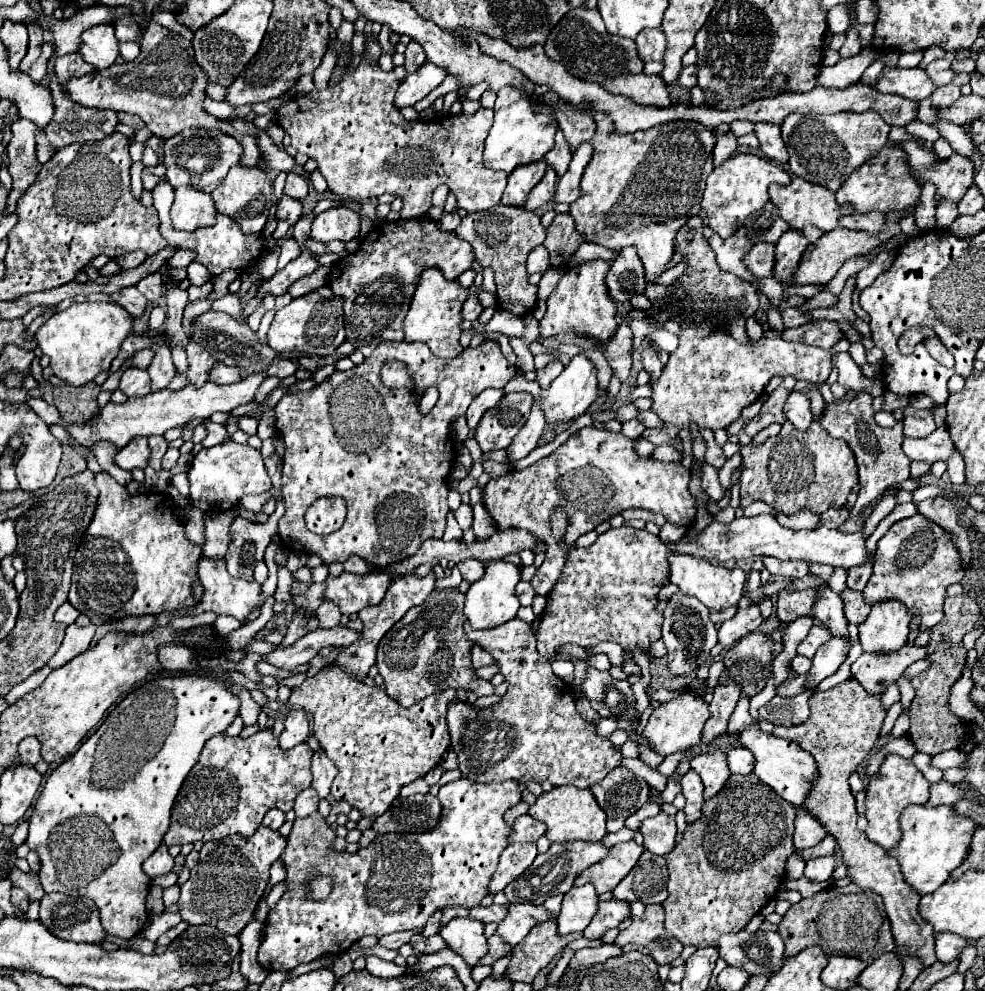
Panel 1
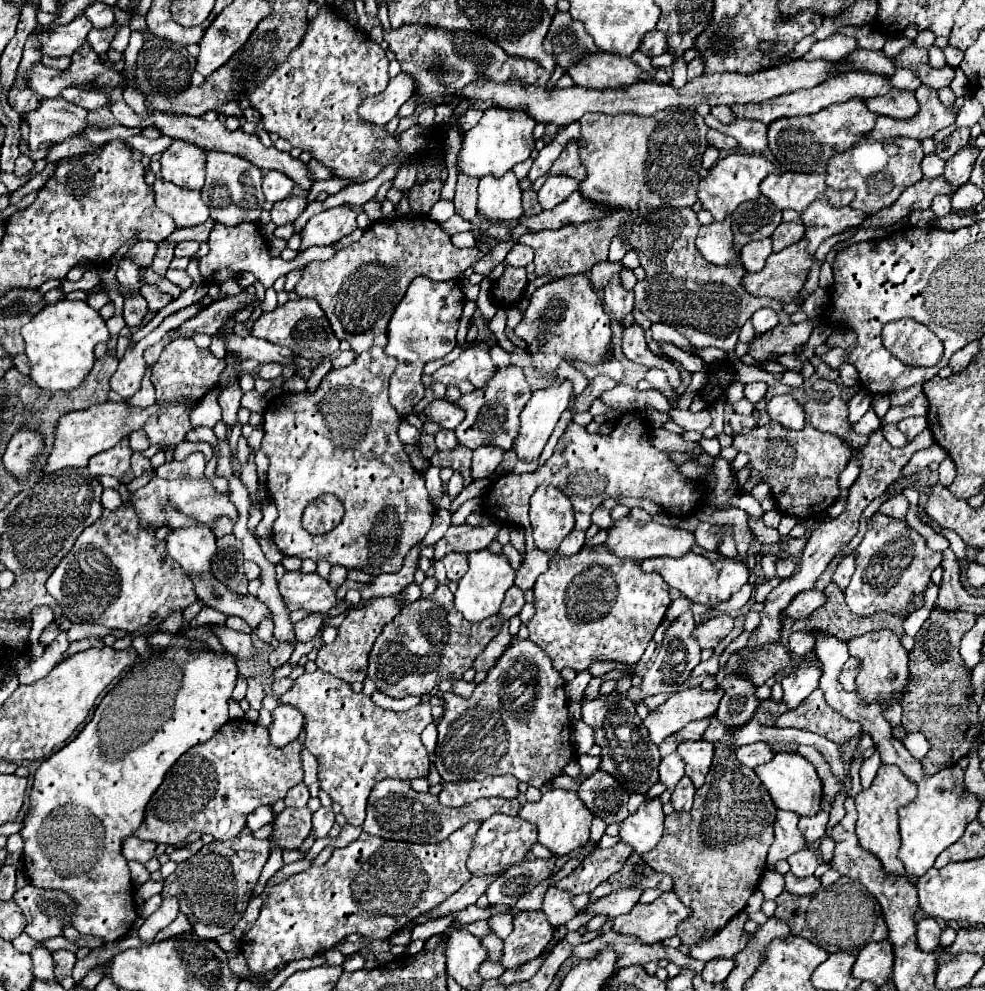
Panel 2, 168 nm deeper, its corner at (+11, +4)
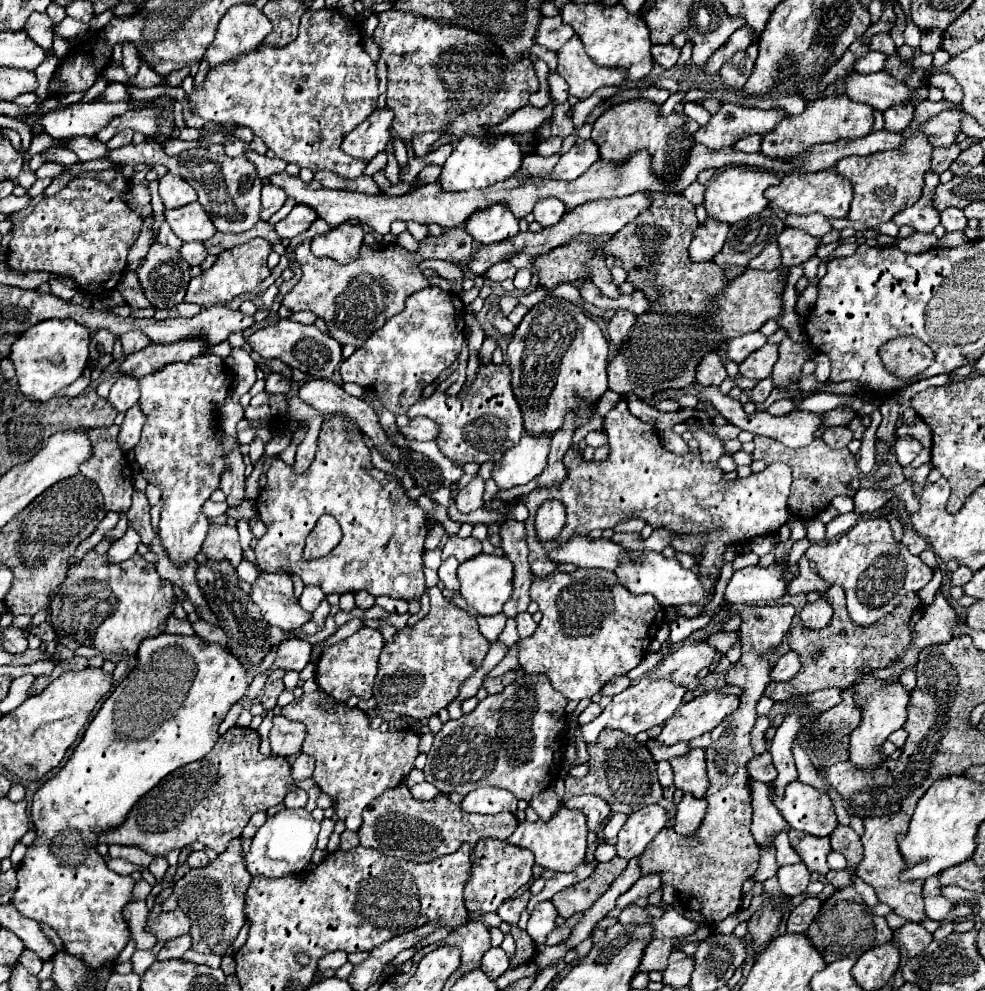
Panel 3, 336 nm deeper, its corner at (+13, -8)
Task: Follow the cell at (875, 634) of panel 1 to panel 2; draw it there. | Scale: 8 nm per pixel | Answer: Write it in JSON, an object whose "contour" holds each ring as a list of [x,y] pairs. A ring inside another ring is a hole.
{"contour":[[[878,630],[854,638],[848,642],[848,650],[850,656],[860,662],[860,672],[856,676],[856,694],[860,696],[862,706],[880,704],[886,710],[896,702],[896,694],[904,694],[908,690],[908,652],[902,648],[900,640],[890,630]]]}

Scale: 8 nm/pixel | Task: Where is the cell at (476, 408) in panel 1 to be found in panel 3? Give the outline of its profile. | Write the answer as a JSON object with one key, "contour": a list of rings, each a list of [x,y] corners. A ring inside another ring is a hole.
{"contour":[[[414,418],[410,422],[410,426],[400,428],[400,432],[408,438],[408,440],[436,440],[440,428],[434,420],[426,420],[426,418]]]}

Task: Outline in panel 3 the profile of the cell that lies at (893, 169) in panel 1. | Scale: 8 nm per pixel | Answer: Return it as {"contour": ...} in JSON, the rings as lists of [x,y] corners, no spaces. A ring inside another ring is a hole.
{"contour":[[[916,134],[896,150],[876,152],[870,156],[850,156],[836,164],[836,172],[850,180],[854,188],[854,200],[850,204],[848,218],[864,222],[870,228],[876,228],[884,222],[890,222],[894,214],[912,206],[924,186],[924,174],[930,170],[930,152],[932,146],[924,134]]]}

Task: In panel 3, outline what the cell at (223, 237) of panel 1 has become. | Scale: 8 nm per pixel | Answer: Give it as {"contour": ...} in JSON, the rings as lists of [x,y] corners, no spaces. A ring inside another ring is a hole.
{"contour":[[[252,238],[250,242],[234,246],[232,250],[222,250],[216,262],[212,264],[212,268],[204,270],[200,276],[190,280],[184,300],[208,308],[220,302],[228,302],[242,292],[250,294],[260,282],[264,282],[270,276],[270,268],[266,266],[266,258],[270,252],[272,252],[272,244],[264,238]]]}

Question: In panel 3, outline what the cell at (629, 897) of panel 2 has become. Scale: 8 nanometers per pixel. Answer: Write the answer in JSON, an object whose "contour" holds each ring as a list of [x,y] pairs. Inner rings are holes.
{"contour":[[[650,874],[650,876],[642,876],[628,892],[624,892],[624,896],[620,896],[620,900],[616,900],[616,908],[624,910],[628,906],[632,906],[638,898],[646,898],[650,896],[654,890],[660,888],[660,876],[658,874]]]}

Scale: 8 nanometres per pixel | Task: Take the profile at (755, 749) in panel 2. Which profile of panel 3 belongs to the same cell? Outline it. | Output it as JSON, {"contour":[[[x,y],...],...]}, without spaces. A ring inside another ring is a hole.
{"contour":[[[764,752],[760,756],[754,756],[750,762],[748,762],[748,776],[752,780],[758,780],[758,782],[766,782],[766,784],[772,784],[774,778],[776,778],[776,768],[772,764],[772,758],[770,758],[770,752]]]}

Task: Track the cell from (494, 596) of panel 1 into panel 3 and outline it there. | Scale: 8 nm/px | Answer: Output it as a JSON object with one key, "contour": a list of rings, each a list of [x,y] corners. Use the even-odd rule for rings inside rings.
{"contour":[[[480,554],[458,566],[460,594],[478,616],[494,616],[498,612],[502,612],[502,606],[512,598],[512,590],[514,590],[512,578],[514,578],[512,562],[504,556]]]}

